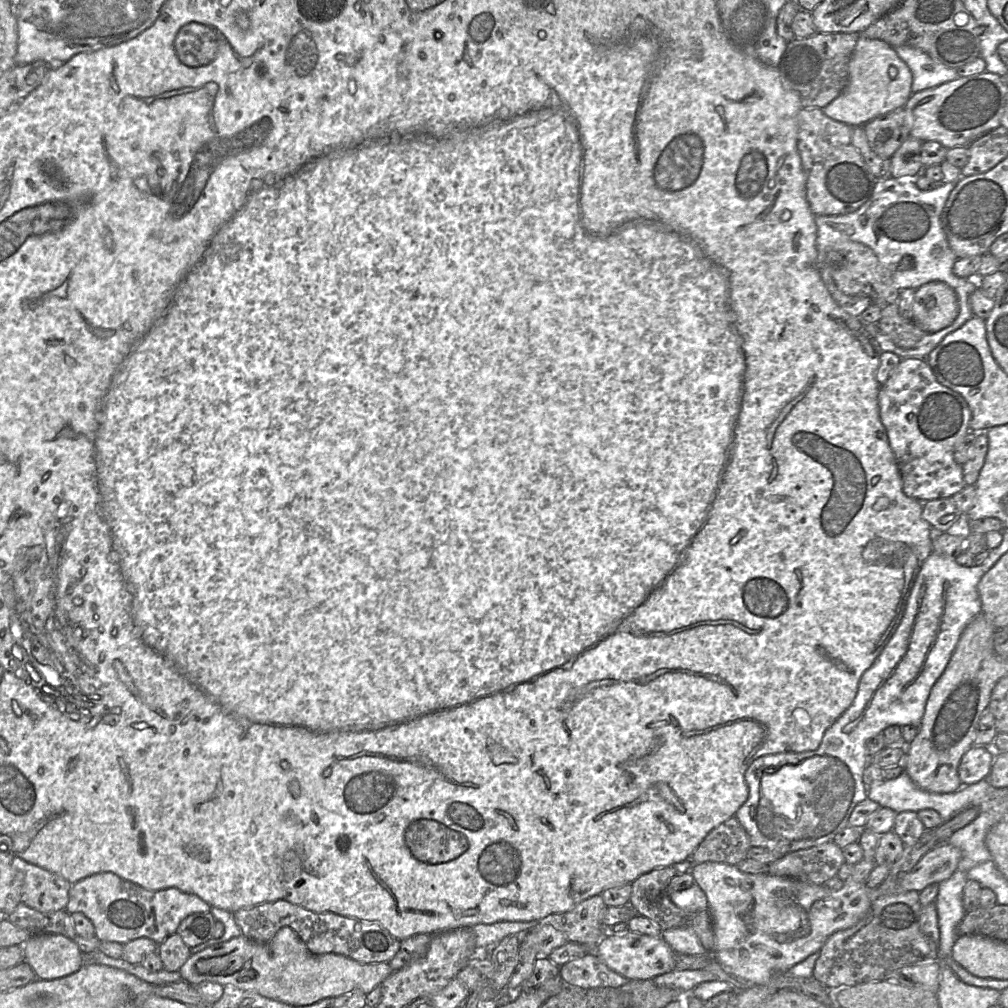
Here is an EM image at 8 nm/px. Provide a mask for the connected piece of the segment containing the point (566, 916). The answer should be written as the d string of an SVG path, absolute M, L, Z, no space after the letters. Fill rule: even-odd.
M594 895L584 899L573 909L552 914L543 921L552 923L564 932L568 940L592 948L606 935L601 922L601 913L605 907L602 896Z

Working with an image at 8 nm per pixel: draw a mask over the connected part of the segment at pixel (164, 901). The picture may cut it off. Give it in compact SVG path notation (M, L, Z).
M112 872L93 874L74 883L65 908L69 914L81 912L89 918L100 941L123 945L142 937L160 945L176 933L183 919L194 913L209 912L210 909L208 903L194 894L184 893L177 888L159 891L144 889Z

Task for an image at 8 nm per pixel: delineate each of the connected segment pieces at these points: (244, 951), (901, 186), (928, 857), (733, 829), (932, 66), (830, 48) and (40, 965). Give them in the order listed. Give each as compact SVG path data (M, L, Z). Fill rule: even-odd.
M288 926L282 927L266 944L254 942L241 934L212 945L192 954L178 971L182 980L190 985L202 982L215 982L222 986L230 984L296 1006L335 998L352 990L360 990L367 995L393 973L387 962L364 964L334 953L314 955Z
M890 177L877 181L869 200L854 212L844 215L815 216L818 251L817 268L834 301L849 315L859 316L872 304L872 301L866 296L847 295L838 290L829 271L825 268L825 258L828 249L842 241L855 241L870 247L879 262L890 270L893 285L898 290L906 288L918 289L928 282L941 281L947 283L955 291L959 303L957 318L946 328L934 333L928 333L918 346L910 349L900 348L887 335L882 333L875 335L880 350L892 352L900 359L926 359L928 354L946 335L959 329L974 316L970 307L969 297L978 288L978 282L983 276L973 274L967 278L961 278L953 273L953 265L958 258L948 244L940 221L945 202L959 180L960 178L944 183L938 188L922 191L912 179L895 179ZM905 256L914 258L914 267L910 270L899 269L899 265Z
M945 842L925 854L900 883L901 892L920 893L931 884L949 879L957 870L961 850Z
M732 816L725 822L712 829L702 842L695 849L690 857L692 864L701 864L704 862L718 862L737 865L741 861L747 860L747 852L752 847L749 835L742 827L735 816Z
M897 46L894 47L894 50L912 73L912 93L934 88L959 77L956 69L948 68L934 61L919 49Z
M816 33L790 41L777 66L783 86L798 93L802 108L824 108L837 98L848 82L849 61L860 34Z
M61 934L30 935L23 946L24 961L33 969L36 978L53 980L77 972L84 964L84 955L79 946Z

